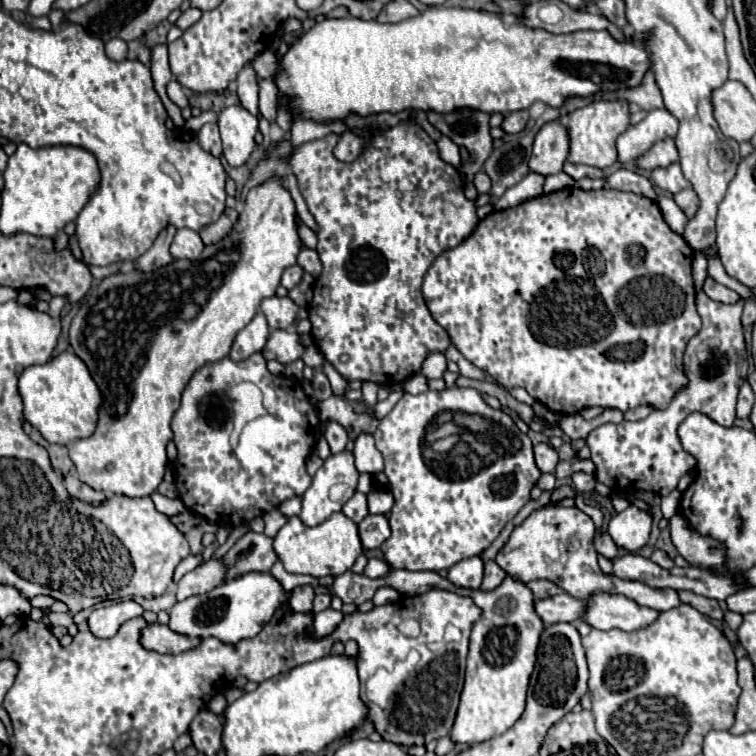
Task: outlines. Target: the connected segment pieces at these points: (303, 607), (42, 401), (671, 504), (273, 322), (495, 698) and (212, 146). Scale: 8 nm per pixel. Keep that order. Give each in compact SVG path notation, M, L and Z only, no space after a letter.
M297 586L291 592L291 600L289 606L295 612L309 612L313 606L313 596L315 596L315 588L313 586Z
M65 350L47 364L25 368L19 376L19 394L23 398L23 418L31 422L47 442L69 444L95 432L103 396L99 396L99 386L91 380L91 372L87 372L87 366L75 352Z
M675 490L669 496L661 498L661 512L665 518L671 518L677 510L679 510L679 500L681 500L681 492Z
M271 296L261 302L261 312L265 314L269 328L287 328L297 318L297 304L291 298L279 298Z
M403 570L403 596L423 594L431 588L445 588L471 596L475 604L483 610L481 618L475 622L471 632L465 686L461 692L457 718L451 730L451 740L457 744L477 744L491 740L509 730L523 714L529 678L535 670L539 636L543 634L545 624L543 620L539 620L539 614L535 612L535 600L531 590L509 576L493 592L481 592L455 588L447 578L441 578L437 572Z
M211 122L211 124L205 124L201 128L201 132L197 134L199 138L199 144L205 152L209 152L211 156L219 158L223 154L223 148L221 148L221 138L219 138L219 130L217 130L217 124Z

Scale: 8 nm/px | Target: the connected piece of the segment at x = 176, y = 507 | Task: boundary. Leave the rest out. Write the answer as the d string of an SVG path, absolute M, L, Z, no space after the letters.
M153 492L151 498L155 502L155 508L165 516L179 516L179 514L187 512L187 506L179 498L167 498L167 496L159 494L159 492Z

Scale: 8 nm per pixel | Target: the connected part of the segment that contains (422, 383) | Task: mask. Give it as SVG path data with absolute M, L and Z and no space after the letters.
M415 374L415 376L411 376L411 378L407 378L407 380L405 380L405 390L407 390L409 394L427 392L427 390L429 390L427 382L429 382L429 380L427 380L425 376L421 376L421 374Z

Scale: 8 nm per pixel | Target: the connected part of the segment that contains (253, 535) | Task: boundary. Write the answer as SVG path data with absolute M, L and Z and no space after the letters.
M247 532L243 538L239 538L239 542L223 556L227 566L231 564L231 570L235 574L229 576L227 570L227 580L233 580L247 572L269 572L271 566L277 562L271 540L273 538L257 532Z

